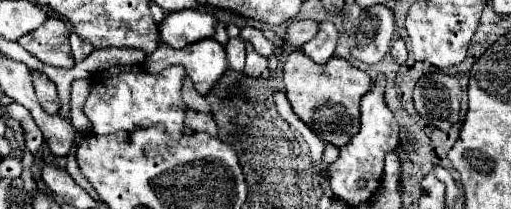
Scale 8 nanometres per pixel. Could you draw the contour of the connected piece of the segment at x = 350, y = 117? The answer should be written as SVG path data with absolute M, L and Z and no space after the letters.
M293 51L283 63L285 95L291 103L293 113L319 135L319 139L333 143L337 147L345 145L353 133L359 129L359 99L371 89L369 75L351 65L347 59L331 57L325 65L311 61L305 53Z

